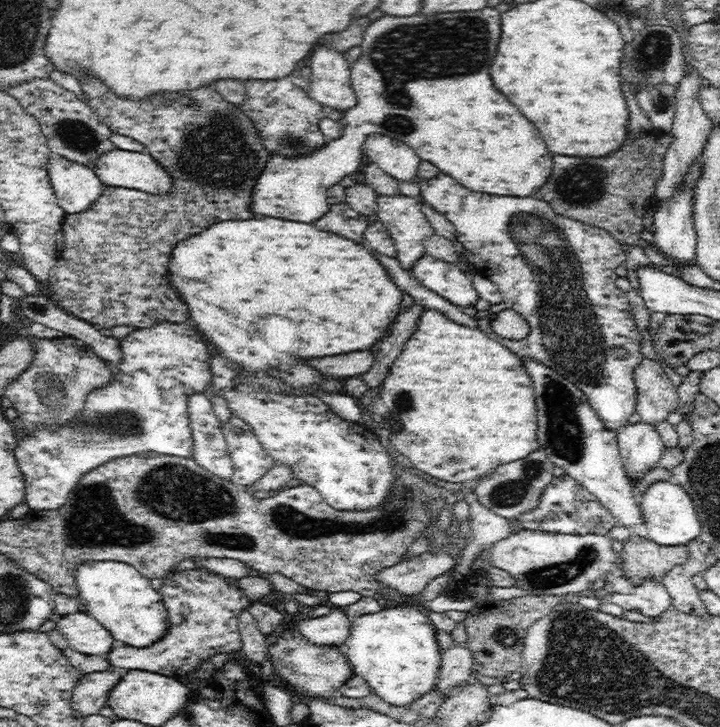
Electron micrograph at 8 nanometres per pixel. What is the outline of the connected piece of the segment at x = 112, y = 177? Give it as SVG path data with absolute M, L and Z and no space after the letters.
M114 148L100 155L95 173L107 187L124 187L150 194L170 192L170 173L146 150Z

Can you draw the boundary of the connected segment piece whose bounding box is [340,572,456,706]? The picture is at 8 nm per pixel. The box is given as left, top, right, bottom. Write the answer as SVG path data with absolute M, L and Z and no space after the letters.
M444 572L440 576L434 577L424 587L424 590L416 596L412 603L402 603L391 608L382 609L380 612L363 614L357 616L350 627L350 634L347 641L341 644L340 649L345 653L353 668L353 674L361 676L370 685L373 693L379 698L386 700L391 705L406 706L418 700L420 696L428 694L435 686L440 670L442 649L436 641L436 630L434 623L430 620L429 610L425 609L419 602L424 600L434 600L436 596L449 592L453 587L452 575Z

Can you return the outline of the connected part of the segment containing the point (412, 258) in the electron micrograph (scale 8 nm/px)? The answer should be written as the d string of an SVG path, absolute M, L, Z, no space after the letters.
M402 194L392 196L377 195L377 203L379 211L377 215L380 217L380 221L386 225L396 245L396 258L400 261L402 267L411 272L414 263L425 255L425 240L435 233L432 225L423 214L420 199Z

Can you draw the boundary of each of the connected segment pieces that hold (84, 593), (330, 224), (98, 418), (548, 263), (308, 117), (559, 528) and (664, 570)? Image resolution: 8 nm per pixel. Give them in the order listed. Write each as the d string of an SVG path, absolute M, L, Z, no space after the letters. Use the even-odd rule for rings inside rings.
M112 560L88 561L78 566L75 579L80 602L88 613L112 632L116 640L136 648L146 648L166 634L168 611L161 593L152 588L150 579L137 568Z
M344 200L331 205L329 212L322 218L318 218L314 224L316 228L322 228L326 232L334 232L352 238L354 242L360 242L369 222L368 216L358 215Z
M160 321L153 327L136 329L129 333L123 339L120 339L120 347L122 347L122 360L120 360L118 375L113 375L110 384L106 384L104 388L96 388L90 392L87 396L80 415L76 415L77 418L73 422L69 422L68 425L57 427L45 427L39 429L34 433L21 433L18 430L18 442L16 444L16 458L18 458L18 466L24 474L24 483L26 483L26 504L32 511L49 511L58 510L61 506L66 504L68 497L72 494L73 489L78 485L78 482L83 478L84 474L90 472L93 468L98 468L101 464L106 464L110 460L123 458L124 456L132 456L146 453L152 453L157 455L169 455L178 456L183 458L192 458L193 456L193 439L190 427L190 414L188 412L188 399L190 395L196 393L202 393L207 384L210 384L212 380L211 373L211 358L209 350L206 350L207 346L204 346L204 342L200 340L200 336L196 334L196 330L184 321L181 323Z
M438 174L434 178L416 178L420 187L420 199L440 212L456 230L455 236L462 243L464 255L476 273L488 277L502 293L502 300L491 305L487 314L477 319L477 328L498 340L520 358L536 359L565 379L574 383L587 396L594 412L606 429L618 431L633 419L637 404L637 386L634 380L636 366L644 358L640 352L642 334L636 330L636 321L627 293L616 285L617 268L625 264L626 254L621 244L606 230L569 220L552 210L544 200L518 198L518 196L492 196L484 192L472 192L460 186L454 178ZM512 309L526 317L530 332L522 340L508 340L492 330L492 315ZM622 347L627 357L618 358L612 349Z
M300 68L292 72L286 78L276 80L247 80L244 81L246 89L245 99L241 106L242 110L258 129L258 135L262 137L264 147L271 155L282 155L284 157L301 157L313 153L317 148L323 147L328 141L319 127L320 119L324 118L323 104L310 98L309 88L311 85L311 69Z
M568 474L559 478L555 477L553 482L546 486L536 508L512 519L514 519L514 532L526 529L546 533L604 536L612 527L618 525L617 519L612 516L612 513Z
M632 535L630 538L623 542L622 557L624 561L620 563L620 568L628 581L633 585L638 585L648 578L662 579L670 570L675 566L685 564L687 562L689 551L687 545L681 544L676 546L664 546L656 544L653 540L638 535Z

